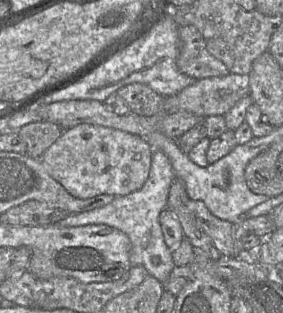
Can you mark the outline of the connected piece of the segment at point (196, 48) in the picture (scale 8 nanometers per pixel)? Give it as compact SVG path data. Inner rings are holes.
M180 26L178 36L176 64L180 72L196 80L230 74L226 65L209 53L203 35L195 26Z

